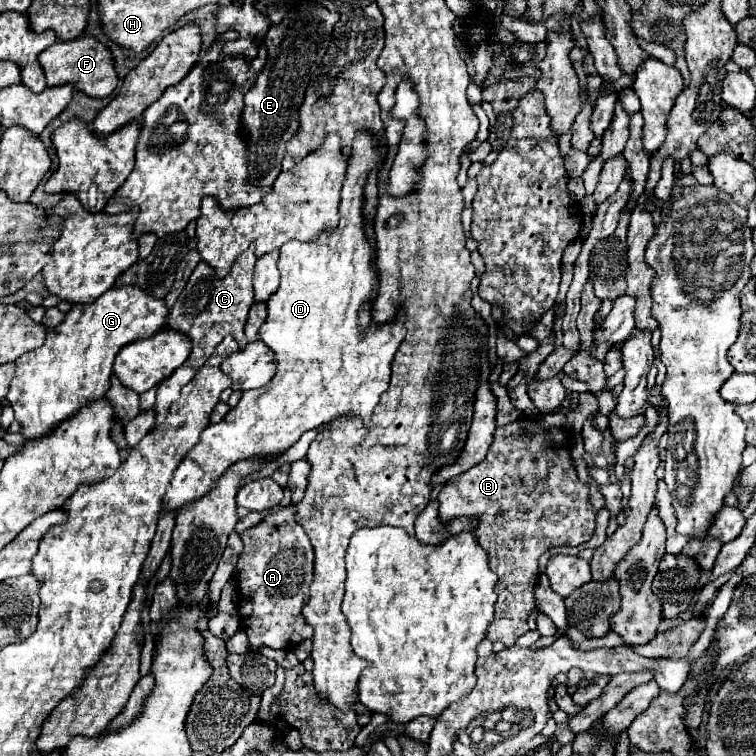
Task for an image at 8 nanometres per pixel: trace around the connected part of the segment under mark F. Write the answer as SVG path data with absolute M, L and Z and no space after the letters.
M82 34L68 42L54 42L38 56L40 66L44 68L48 86L60 86L60 84L74 84L76 90L92 96L92 98L104 98L114 92L118 84L118 74L114 68L114 56L112 52L98 42L90 34Z

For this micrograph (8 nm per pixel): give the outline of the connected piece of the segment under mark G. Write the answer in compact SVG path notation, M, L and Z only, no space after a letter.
M118 286L106 290L92 306L72 306L62 324L48 328L42 348L16 360L16 376L10 384L8 404L22 424L24 438L44 436L92 398L102 398L110 388L116 352L128 342L158 332L164 326L168 312L164 298L152 298L144 294L144 288L140 286Z

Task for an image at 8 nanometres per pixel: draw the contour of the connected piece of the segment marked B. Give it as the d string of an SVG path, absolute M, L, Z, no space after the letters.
M522 420L496 428L488 456L480 464L472 466L472 470L456 476L456 480L448 480L438 494L438 502L440 518L444 522L456 516L480 516L480 526L474 530L474 534L478 536L482 548L488 552L492 570L498 574L498 600L494 608L494 620L488 626L486 636L492 642L500 640L506 646L512 646L518 636L528 632L526 620L536 608L534 586L538 582L538 558L554 546L580 546L588 542L596 528L596 510L588 500L588 484L578 478L572 464L570 432L558 426L548 432L532 434L524 428Z

